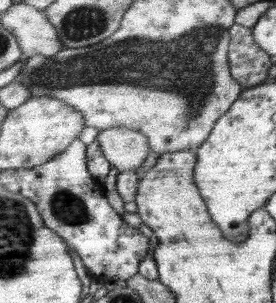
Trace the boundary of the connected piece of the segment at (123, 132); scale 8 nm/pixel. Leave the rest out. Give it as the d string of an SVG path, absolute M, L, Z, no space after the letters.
M124 127L101 130L96 137L102 154L119 170L137 171L150 155L149 140L141 132Z

